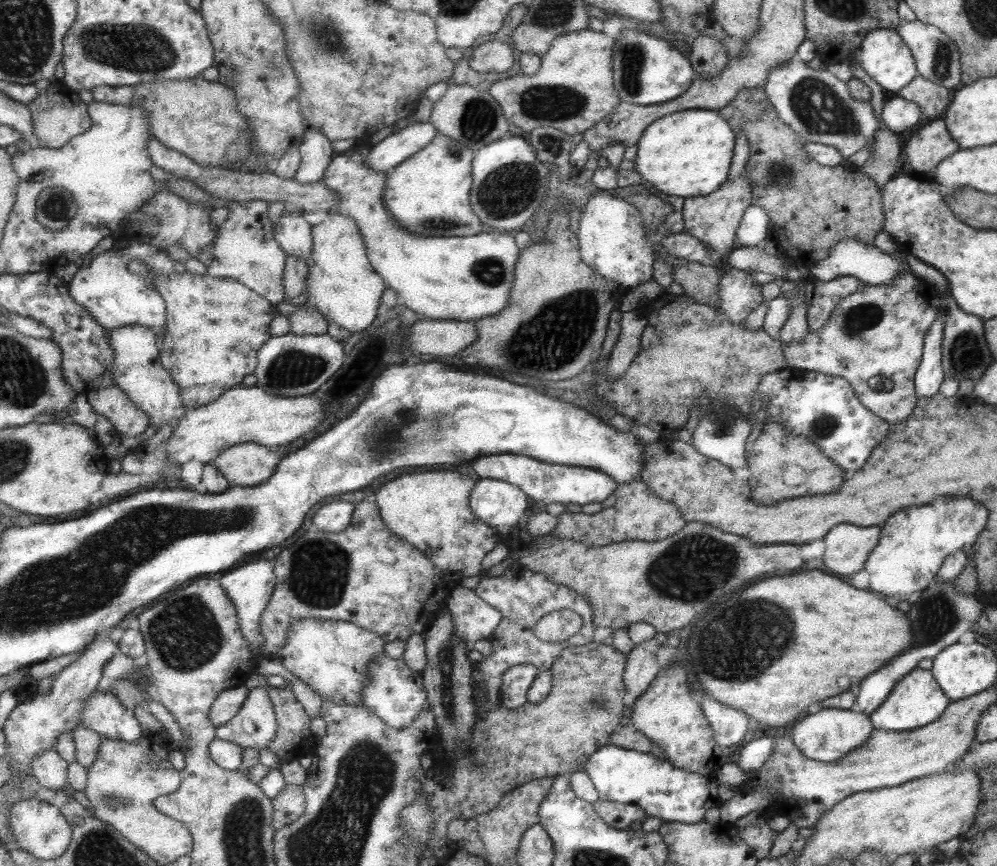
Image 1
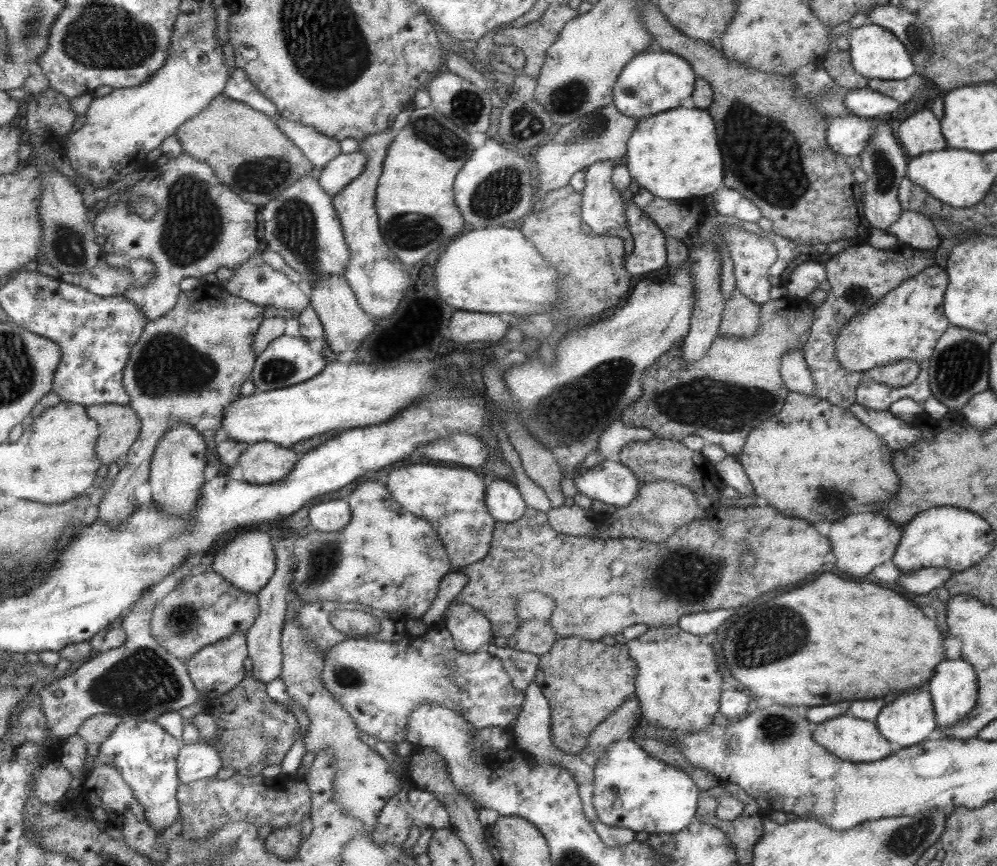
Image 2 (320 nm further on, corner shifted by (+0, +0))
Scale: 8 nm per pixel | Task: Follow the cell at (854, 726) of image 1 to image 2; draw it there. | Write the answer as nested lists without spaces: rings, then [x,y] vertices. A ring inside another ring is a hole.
[[[843,714],[812,726],[813,739],[819,746],[843,761],[866,763],[878,761],[891,753],[889,741],[883,738],[874,721],[855,718],[851,714]]]

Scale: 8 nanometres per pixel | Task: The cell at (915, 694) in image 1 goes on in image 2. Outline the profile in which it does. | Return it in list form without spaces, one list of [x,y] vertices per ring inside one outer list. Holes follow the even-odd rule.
[[[929,689],[905,692],[895,702],[883,705],[874,722],[891,744],[907,748],[933,735],[937,722]]]

